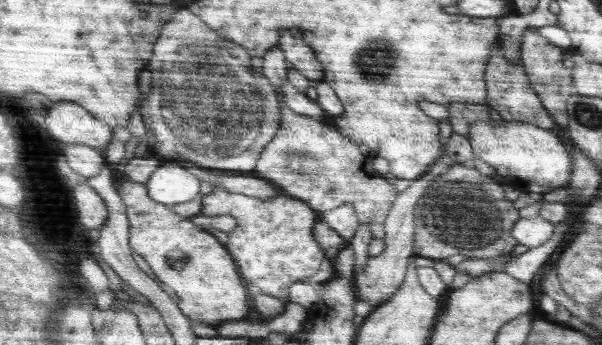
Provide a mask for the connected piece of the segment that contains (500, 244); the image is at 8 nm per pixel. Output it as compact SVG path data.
M454 163L445 173L439 174L417 200L413 256L440 260L456 254L470 258L508 255L516 246L517 239L510 236L516 218L518 210L504 198L504 190L494 178L480 174L472 165Z

